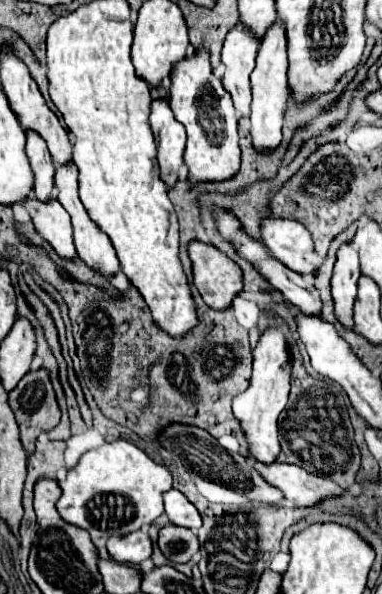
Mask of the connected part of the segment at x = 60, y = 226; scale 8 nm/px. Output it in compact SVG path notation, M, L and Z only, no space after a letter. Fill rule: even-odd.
M28 198L24 208L28 210L36 232L54 248L54 252L64 260L74 260L76 248L68 212L58 202L40 202L36 198Z

